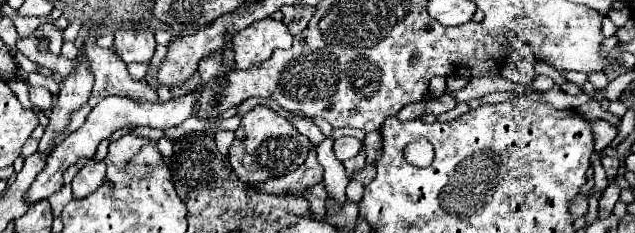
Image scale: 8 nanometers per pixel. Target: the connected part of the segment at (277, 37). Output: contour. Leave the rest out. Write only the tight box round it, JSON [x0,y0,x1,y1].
[235,18,293,70]

